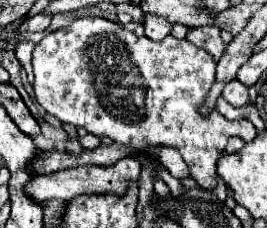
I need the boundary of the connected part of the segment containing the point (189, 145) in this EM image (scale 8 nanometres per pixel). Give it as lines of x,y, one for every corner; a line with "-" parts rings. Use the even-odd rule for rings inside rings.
82,17
70,23
66,29
46,33
46,37
33,50
32,67
36,101
62,123
84,127
96,137
108,137
114,143
128,145
136,151
156,145
176,149
182,153
190,169
190,177
200,187
216,187
216,161
220,151
226,147
226,141
222,139
232,135
232,127
230,133
228,129
224,131
222,115
216,109
212,109
208,115
202,115
204,101
216,81
216,61
204,49
198,49
186,39
176,39
172,35
164,37
162,41
136,37
132,31
126,31
108,19

